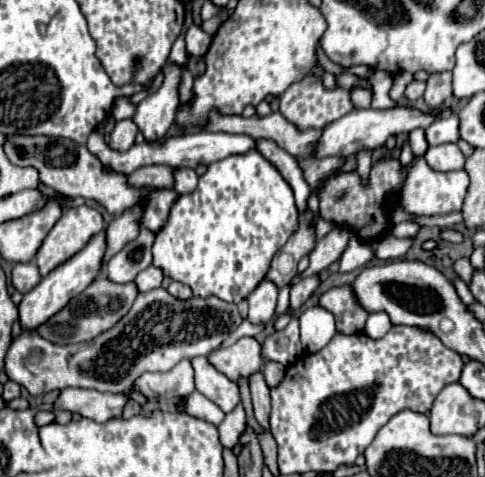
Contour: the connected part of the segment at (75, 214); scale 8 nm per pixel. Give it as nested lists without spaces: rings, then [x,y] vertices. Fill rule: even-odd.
[[[79,205],[65,211],[35,255],[41,277],[47,277],[55,267],[79,253],[103,227],[103,217],[93,207]]]

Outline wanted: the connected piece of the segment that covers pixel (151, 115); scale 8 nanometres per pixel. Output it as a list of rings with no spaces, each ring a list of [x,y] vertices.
[[[169,65],[161,89],[145,97],[137,107],[133,121],[137,123],[139,131],[143,131],[147,143],[157,143],[159,139],[163,139],[175,119],[175,109],[179,103],[179,77],[179,67]]]

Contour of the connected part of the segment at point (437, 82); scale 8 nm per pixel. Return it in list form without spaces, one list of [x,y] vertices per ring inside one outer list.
[[[451,71],[429,75],[429,79],[427,79],[427,91],[425,91],[423,97],[425,97],[425,103],[429,107],[439,107],[443,101],[447,101],[449,97],[453,97]]]

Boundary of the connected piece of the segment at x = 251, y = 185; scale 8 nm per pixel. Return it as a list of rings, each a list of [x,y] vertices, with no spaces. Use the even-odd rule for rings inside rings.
[[[247,151],[247,155],[229,155],[227,159],[207,165],[193,193],[179,195],[169,211],[165,227],[155,235],[153,265],[159,267],[165,277],[189,285],[195,297],[205,299],[215,295],[223,301],[239,303],[265,279],[273,255],[297,229],[297,217],[299,209],[295,207],[291,187],[273,163],[253,151]]]

